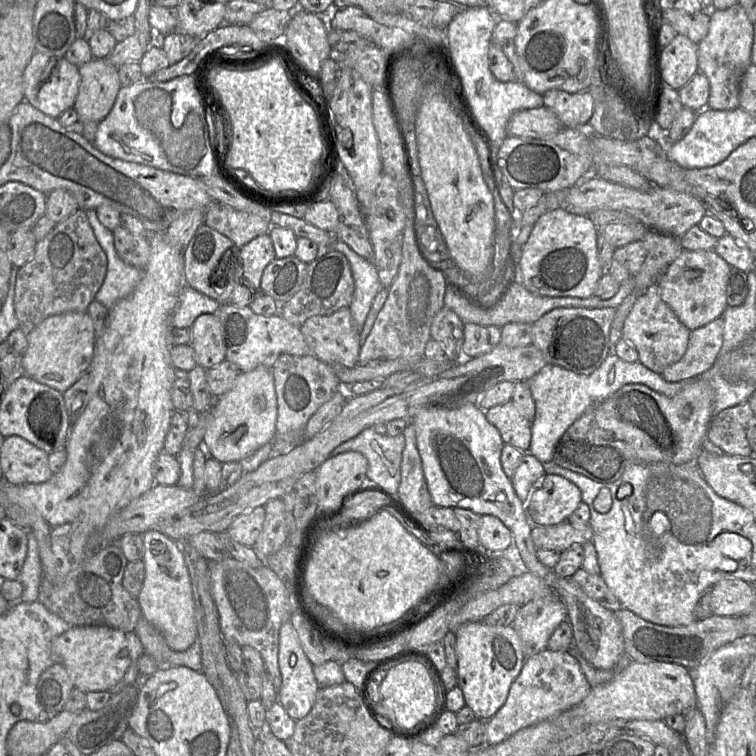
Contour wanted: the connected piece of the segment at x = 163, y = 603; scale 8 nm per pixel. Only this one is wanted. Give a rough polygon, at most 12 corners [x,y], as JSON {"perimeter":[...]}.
{"perimeter":[[158,530],[142,537],[142,617],[171,650],[198,635],[182,548]]}

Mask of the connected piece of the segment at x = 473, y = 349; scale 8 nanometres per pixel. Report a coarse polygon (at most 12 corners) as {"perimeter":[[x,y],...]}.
{"perimeter":[[464,324],[462,354],[474,358],[494,349],[501,328]]}

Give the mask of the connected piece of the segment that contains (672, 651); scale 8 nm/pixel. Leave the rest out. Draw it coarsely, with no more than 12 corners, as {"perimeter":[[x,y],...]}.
{"perimeter":[[614,611],[624,651],[638,663],[692,669],[743,635],[740,617],[685,626]]}

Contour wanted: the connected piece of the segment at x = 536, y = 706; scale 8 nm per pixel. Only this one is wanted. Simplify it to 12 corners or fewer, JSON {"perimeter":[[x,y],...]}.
{"perimeter":[[570,650],[527,657],[485,745],[580,703],[591,688]]}

